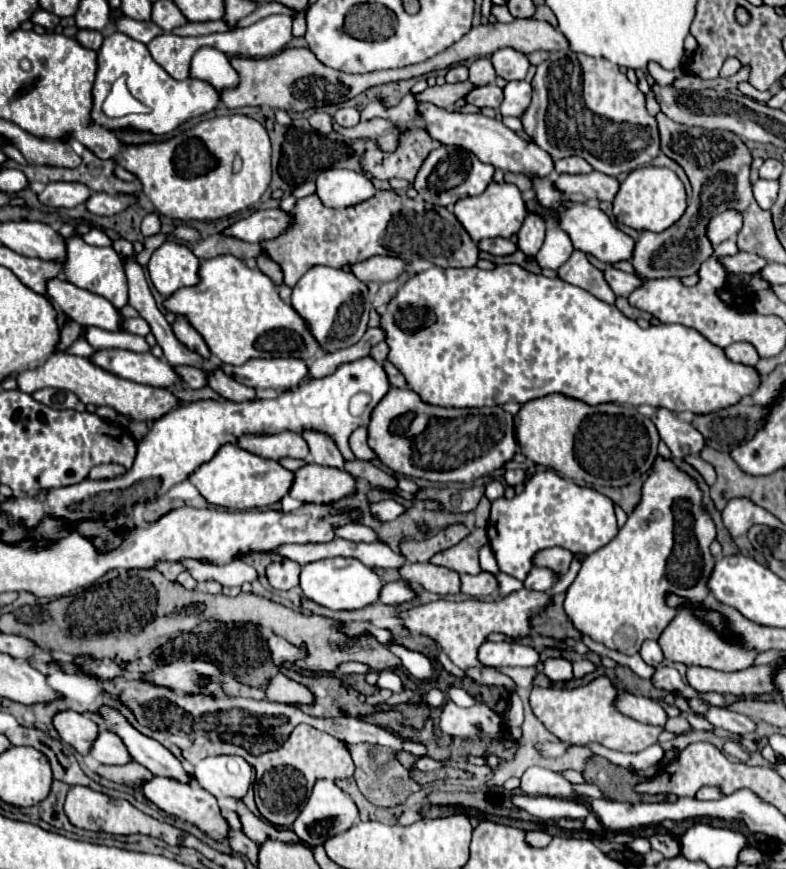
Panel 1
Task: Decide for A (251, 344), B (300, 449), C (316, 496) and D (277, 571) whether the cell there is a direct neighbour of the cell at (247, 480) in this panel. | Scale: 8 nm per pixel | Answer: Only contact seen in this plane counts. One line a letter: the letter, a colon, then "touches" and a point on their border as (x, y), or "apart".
A: apart
B: touches (255, 453)
C: touches (291, 483)
D: apart

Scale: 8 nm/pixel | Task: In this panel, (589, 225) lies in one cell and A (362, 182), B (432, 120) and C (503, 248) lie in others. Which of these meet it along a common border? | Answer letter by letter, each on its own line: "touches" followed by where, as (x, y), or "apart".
A: apart
B: touches (541, 176)
C: apart

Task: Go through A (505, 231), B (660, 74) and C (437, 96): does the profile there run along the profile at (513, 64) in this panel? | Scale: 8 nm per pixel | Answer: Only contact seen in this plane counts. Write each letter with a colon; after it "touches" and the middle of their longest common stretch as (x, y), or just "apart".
A: apart
B: apart
C: apart

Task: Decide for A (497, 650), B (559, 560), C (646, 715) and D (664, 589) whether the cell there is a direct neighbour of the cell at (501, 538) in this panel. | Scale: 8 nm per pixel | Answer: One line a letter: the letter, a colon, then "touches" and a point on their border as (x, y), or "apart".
A: apart
B: touches (552, 547)
C: apart
D: touches (602, 545)

